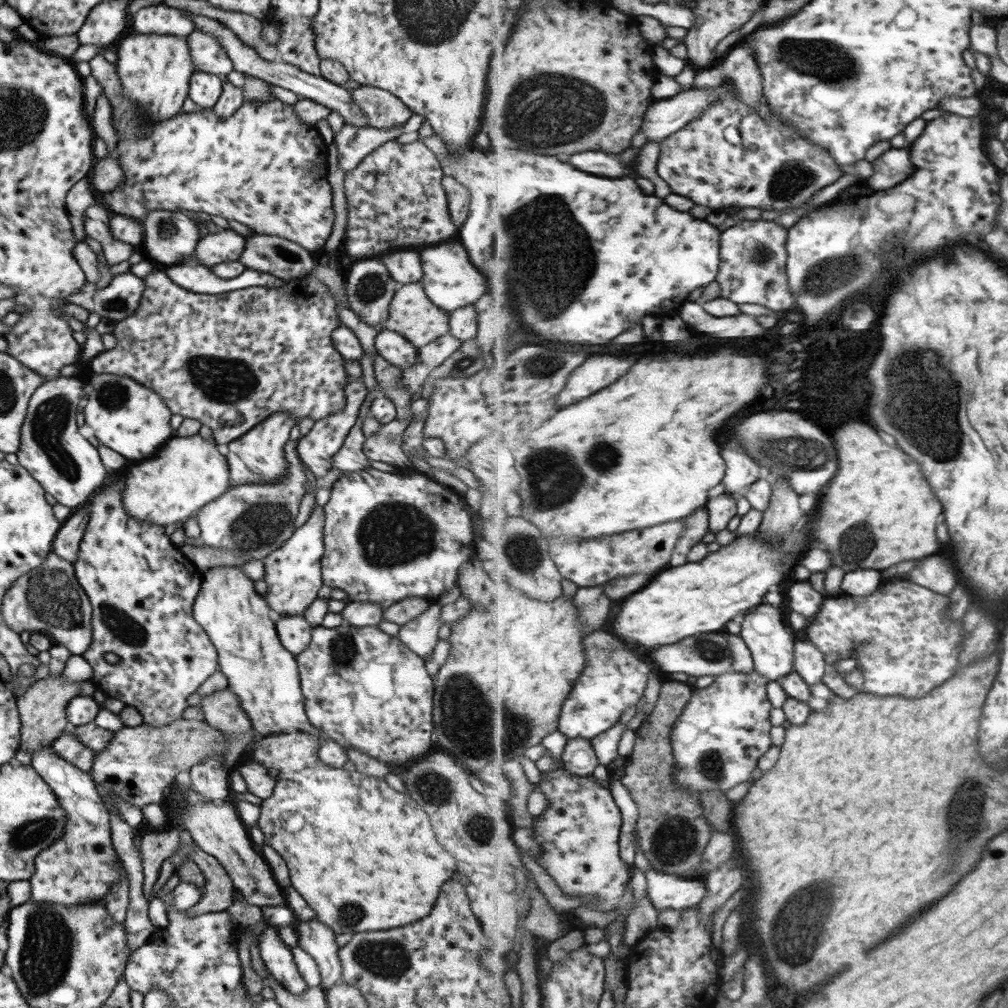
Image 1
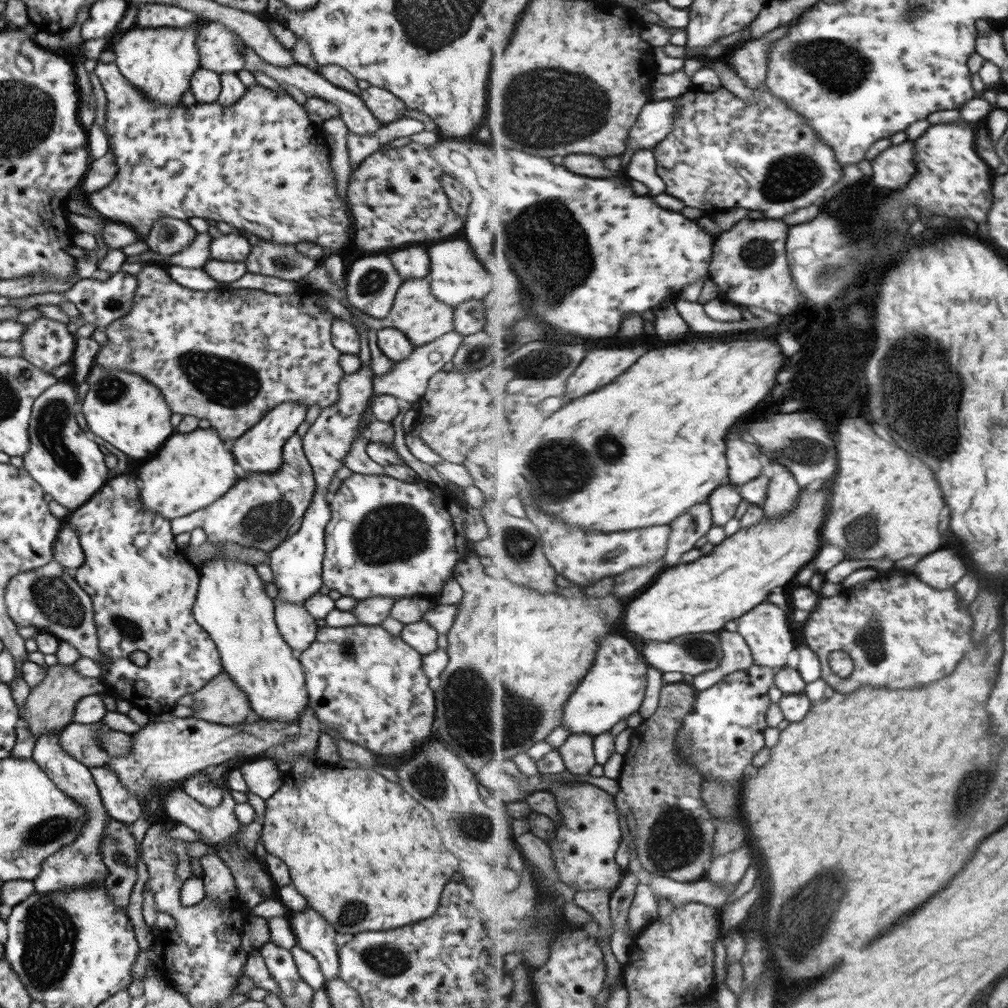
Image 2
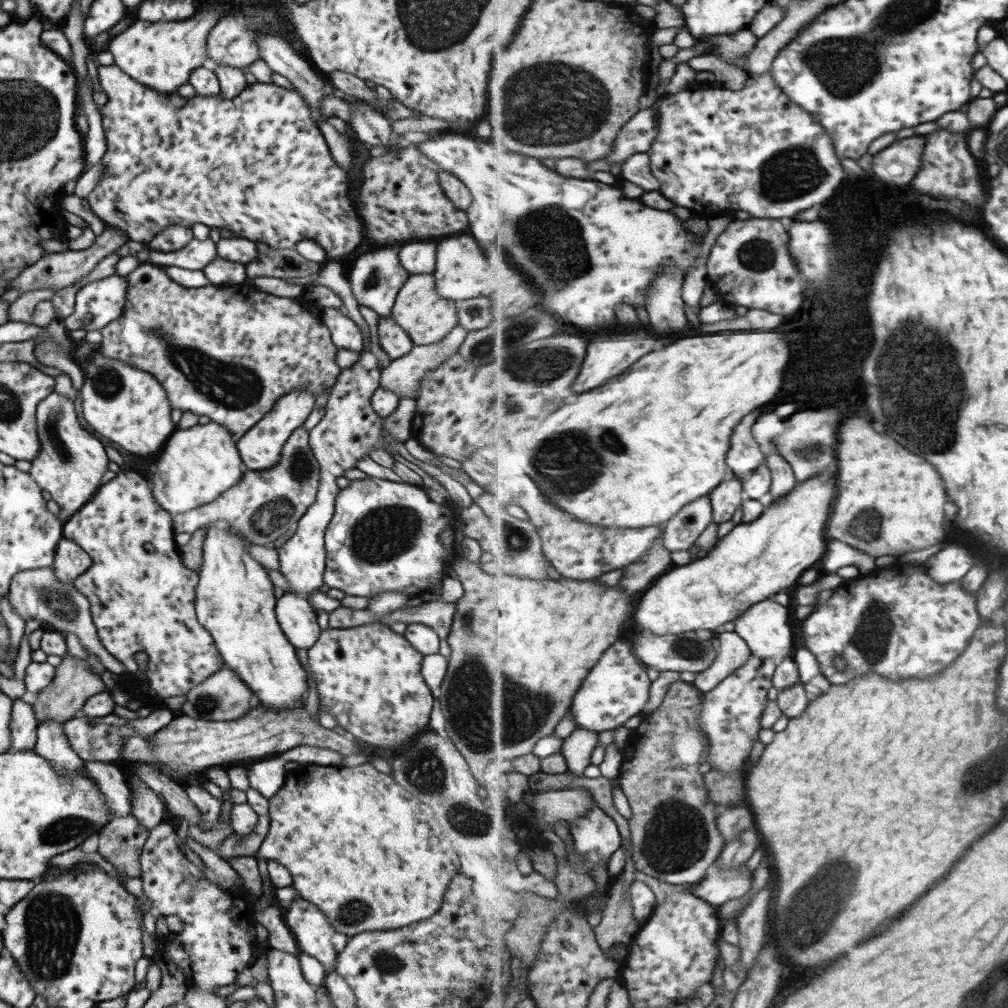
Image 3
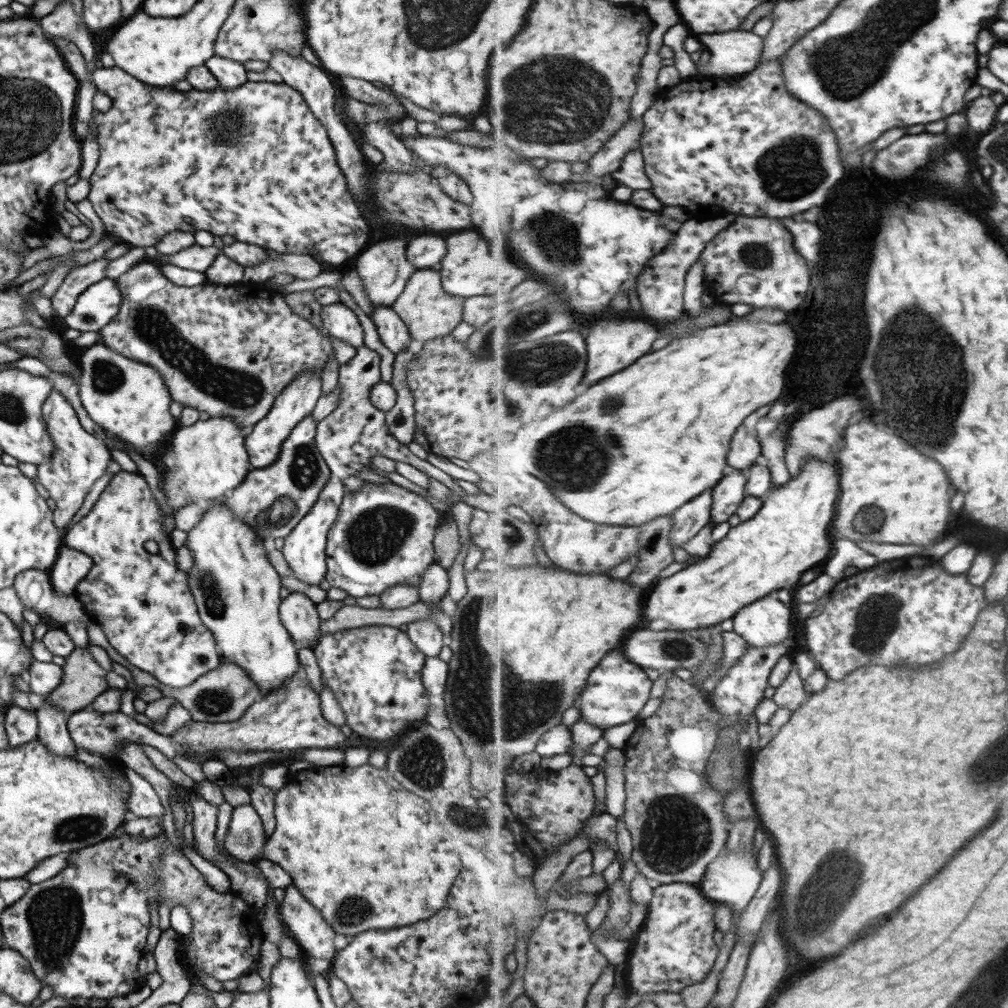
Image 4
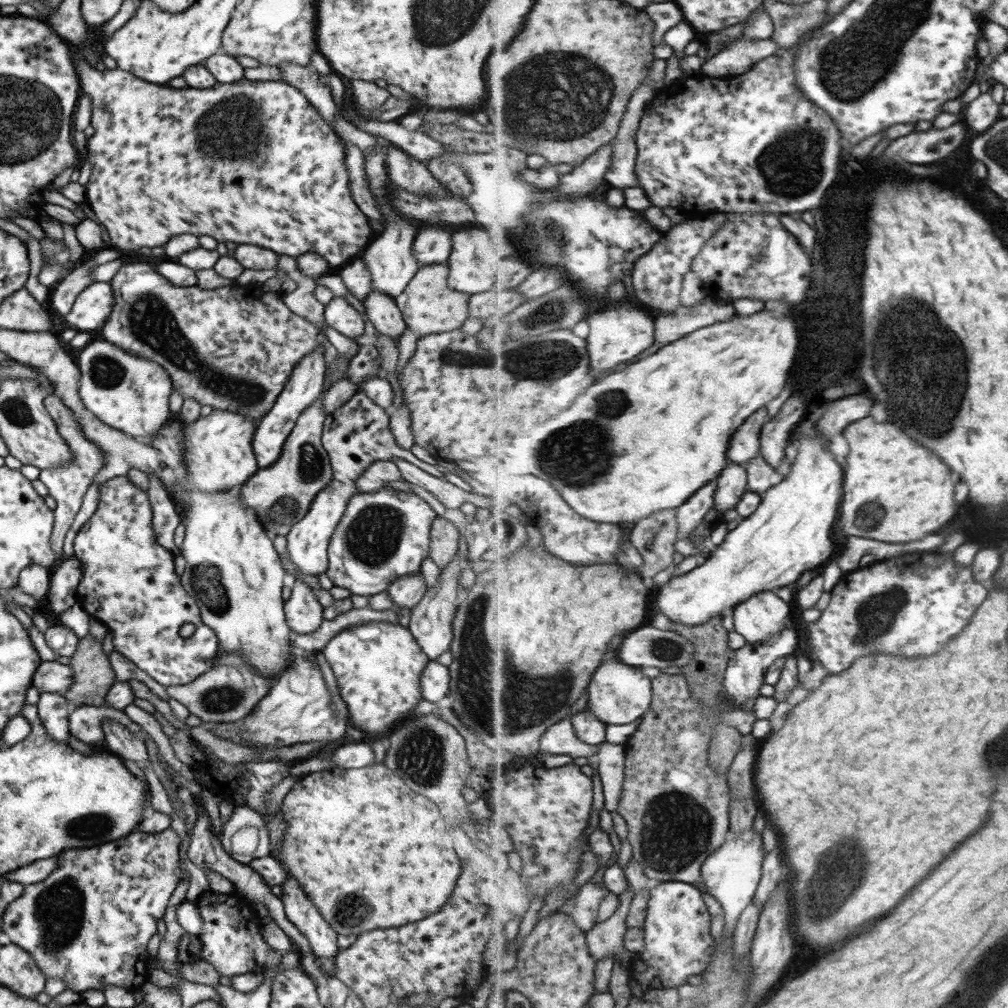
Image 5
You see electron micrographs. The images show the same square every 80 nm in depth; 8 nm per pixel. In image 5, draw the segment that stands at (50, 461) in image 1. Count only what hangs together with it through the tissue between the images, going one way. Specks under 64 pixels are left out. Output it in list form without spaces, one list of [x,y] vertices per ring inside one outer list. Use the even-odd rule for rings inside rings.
[[[54,393],[47,395],[43,401],[45,410],[49,413],[51,419],[54,420],[58,435],[66,442],[70,448],[70,452],[74,454],[74,458],[70,458],[67,466],[58,466],[53,469],[44,469],[39,472],[37,480],[45,485],[48,495],[55,500],[55,509],[53,512],[52,534],[49,540],[49,547],[56,556],[56,563],[61,561],[63,557],[63,539],[67,534],[67,529],[73,518],[77,514],[81,505],[82,497],[90,486],[93,476],[101,470],[102,452],[92,442],[89,442],[84,434],[80,431],[77,421],[73,413],[61,402],[61,399]]]

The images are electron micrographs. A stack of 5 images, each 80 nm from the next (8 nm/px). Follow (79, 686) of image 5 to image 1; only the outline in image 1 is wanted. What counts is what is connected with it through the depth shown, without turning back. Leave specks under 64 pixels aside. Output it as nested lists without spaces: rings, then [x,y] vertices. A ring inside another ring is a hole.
[[[63,673],[56,676],[49,675],[41,680],[32,682],[19,696],[16,697],[16,709],[18,720],[20,721],[20,741],[19,750],[25,750],[32,755],[37,750],[45,750],[64,727],[69,724],[65,707],[72,698],[79,694],[79,681],[65,681]]]

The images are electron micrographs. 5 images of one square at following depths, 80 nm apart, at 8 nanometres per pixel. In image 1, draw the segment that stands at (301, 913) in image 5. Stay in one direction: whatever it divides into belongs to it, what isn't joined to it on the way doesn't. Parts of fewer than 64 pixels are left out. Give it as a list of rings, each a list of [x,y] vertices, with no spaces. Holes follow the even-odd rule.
[[[315,917],[306,921],[295,919],[292,927],[296,931],[298,946],[317,965],[321,978],[319,986],[325,990],[340,982],[342,974],[337,956],[339,948],[333,941],[334,932]]]

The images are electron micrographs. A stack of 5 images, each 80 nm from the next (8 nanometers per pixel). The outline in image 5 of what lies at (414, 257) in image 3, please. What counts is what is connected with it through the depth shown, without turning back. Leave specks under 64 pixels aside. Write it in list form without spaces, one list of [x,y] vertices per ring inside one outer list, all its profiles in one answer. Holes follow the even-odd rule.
[[[421,225],[411,245],[418,266],[441,264],[448,260],[454,229],[443,225]]]

